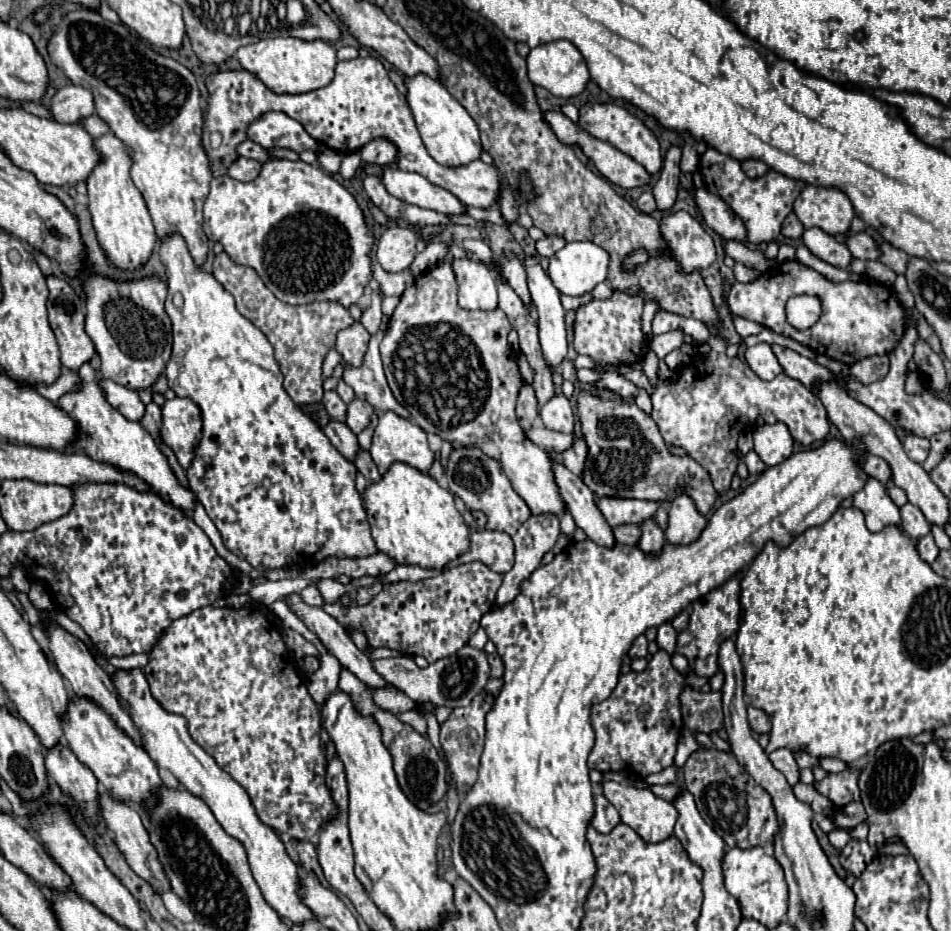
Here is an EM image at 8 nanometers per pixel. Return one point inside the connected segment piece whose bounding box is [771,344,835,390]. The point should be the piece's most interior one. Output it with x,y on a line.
806,371

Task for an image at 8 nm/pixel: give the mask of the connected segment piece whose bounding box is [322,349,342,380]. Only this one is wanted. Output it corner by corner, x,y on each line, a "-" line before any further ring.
336,349
330,350
325,360
323,361
323,380
328,378
333,373
333,368
338,364
342,363
341,355
336,351

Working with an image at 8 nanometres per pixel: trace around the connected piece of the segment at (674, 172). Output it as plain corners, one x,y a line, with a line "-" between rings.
671,146
665,160
661,178
653,188
653,196
657,202
657,210
669,210
677,200
677,186
679,186
679,160
681,160
681,148

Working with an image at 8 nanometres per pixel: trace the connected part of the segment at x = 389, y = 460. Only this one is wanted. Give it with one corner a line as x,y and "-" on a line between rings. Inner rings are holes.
383,412
383,414
379,414
379,424
375,428
373,446
371,446
369,452
371,452
371,458
377,464
377,468
379,468
381,474
385,474
393,462
409,464
409,466
417,468
421,474
427,474
429,468
431,468
431,464
433,464
433,452
429,448
425,430
419,428
417,424
413,424
413,422
397,416
395,412

